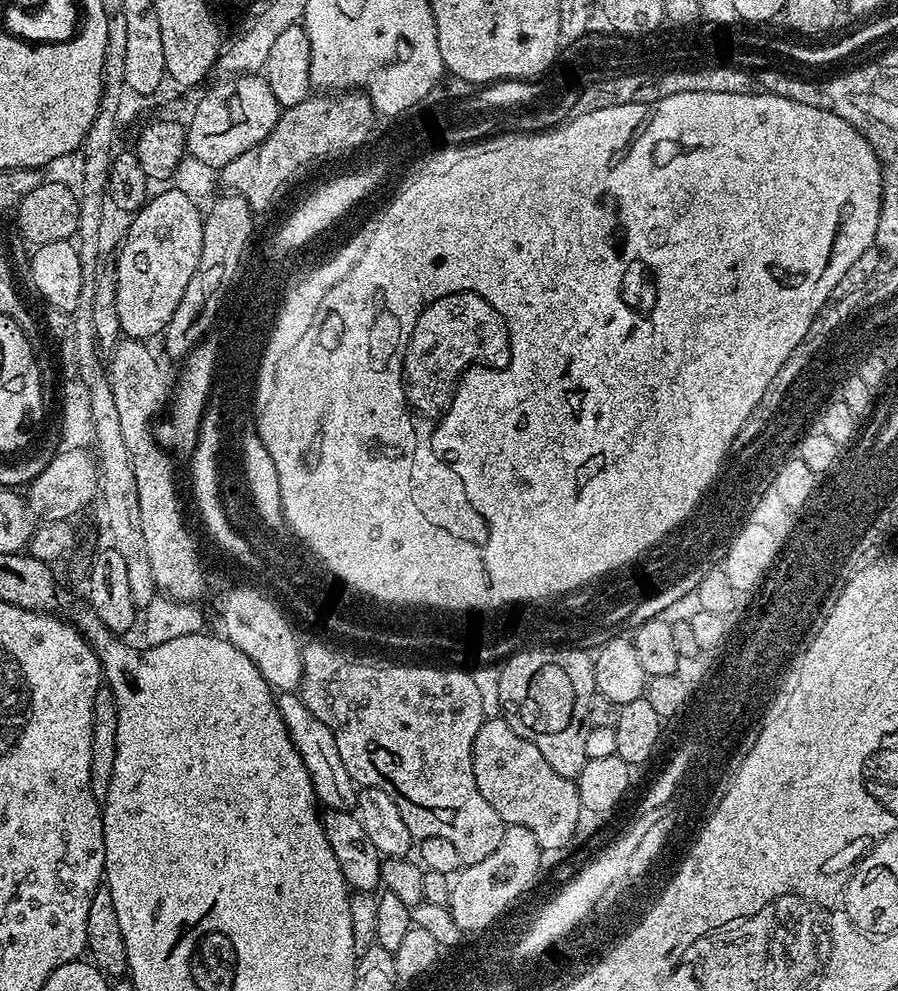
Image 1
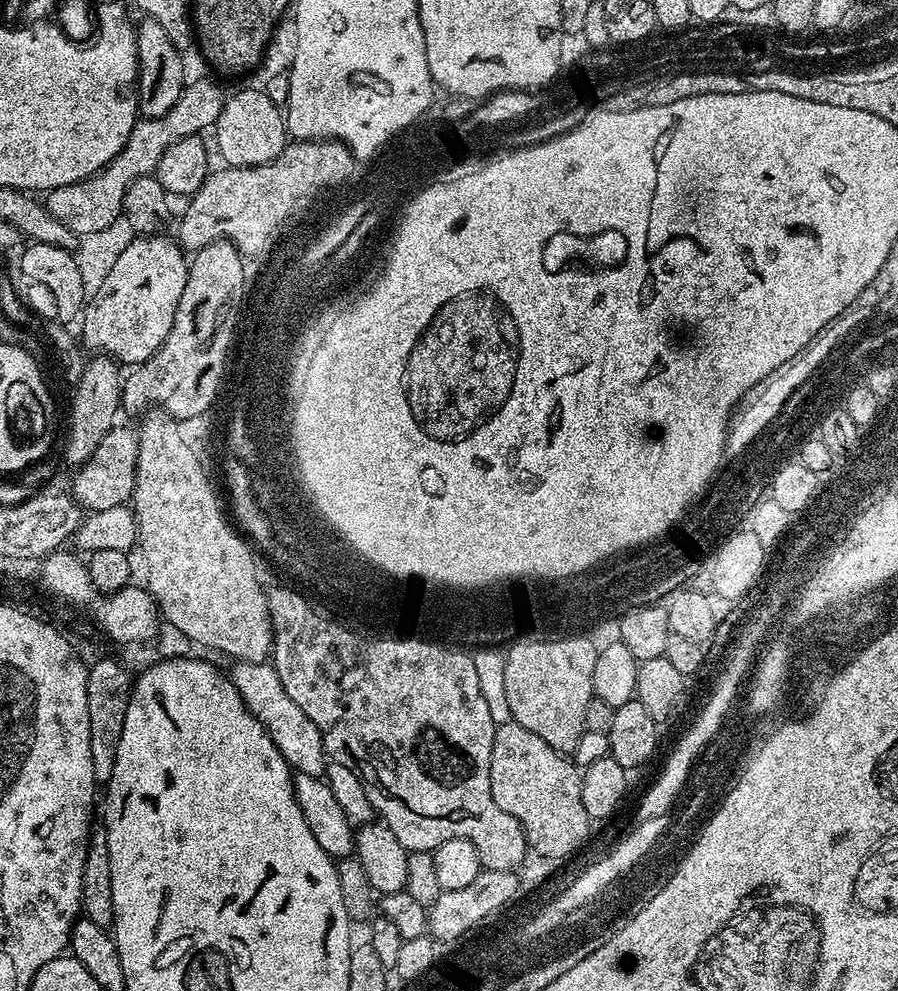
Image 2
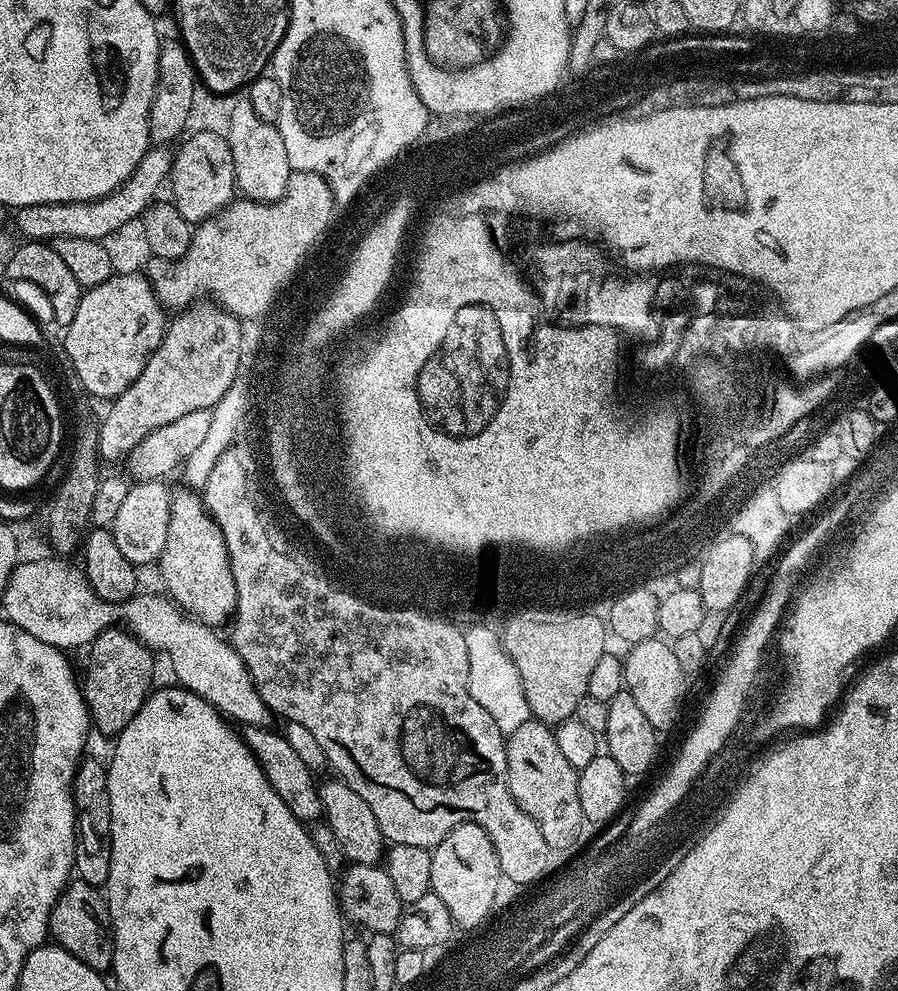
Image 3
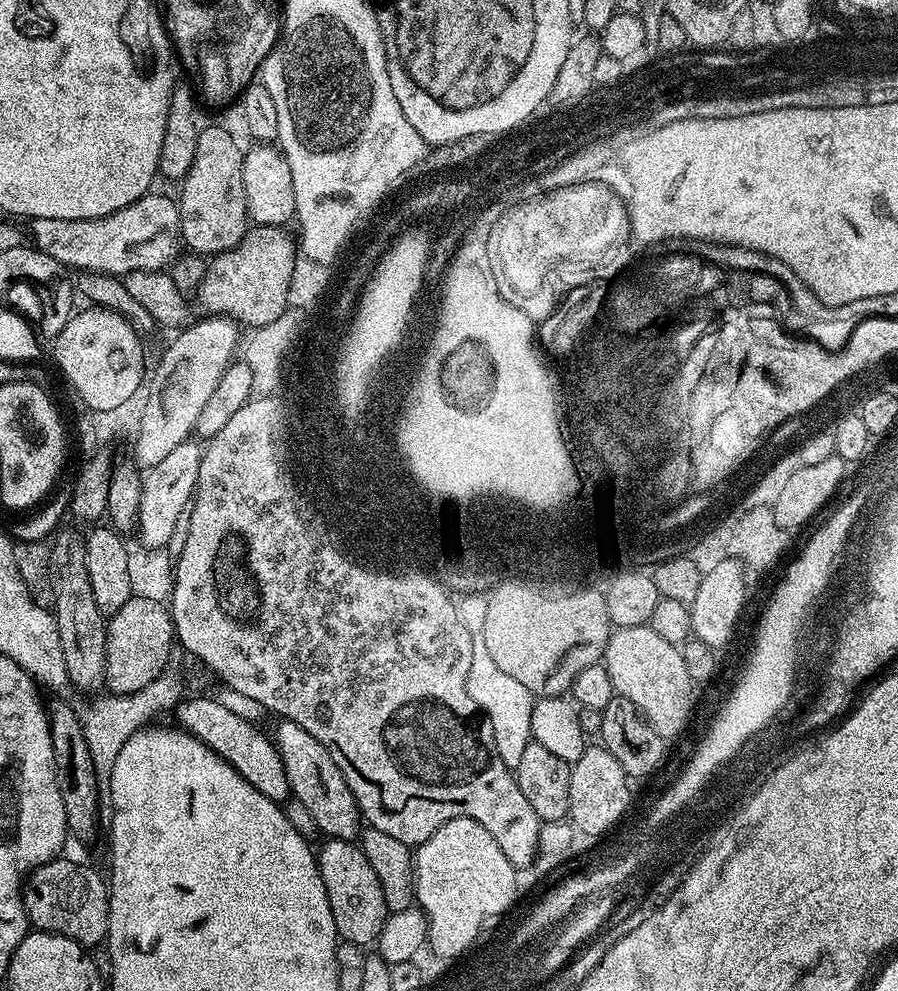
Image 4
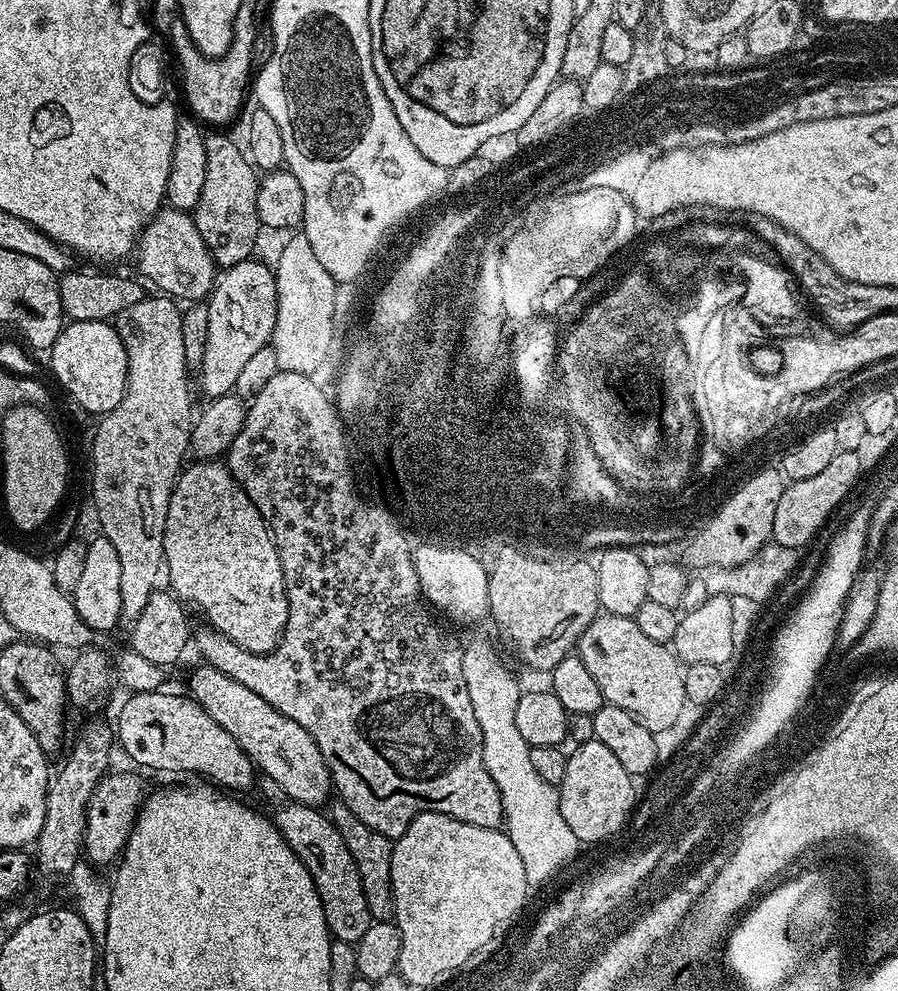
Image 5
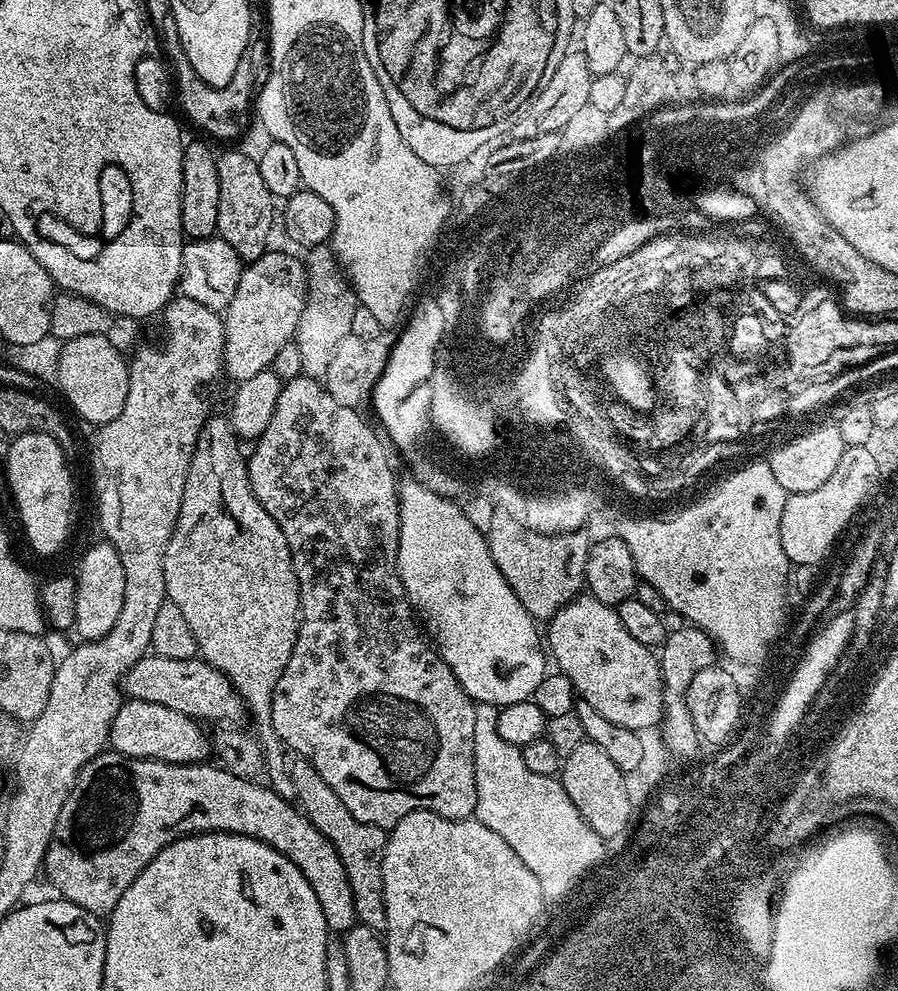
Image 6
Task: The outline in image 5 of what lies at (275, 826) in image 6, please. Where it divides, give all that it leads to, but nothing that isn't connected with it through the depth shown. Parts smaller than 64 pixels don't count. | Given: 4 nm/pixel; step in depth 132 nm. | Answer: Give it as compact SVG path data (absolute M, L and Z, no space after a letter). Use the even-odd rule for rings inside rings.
M109 771L98 782L86 810L86 830L84 831L84 851L87 863L115 865L119 861L126 842L132 833L132 823L140 813L140 806L146 799L144 784L132 772ZM289 802L283 808L275 809L274 823L292 853L306 866L310 878L314 878L333 940L356 945L374 921L370 906L366 906L366 894L362 894L358 866L354 866L354 858L350 858L350 850L346 850L346 842L342 842L342 834L338 834L331 815L324 813L323 816L322 813L320 808Z

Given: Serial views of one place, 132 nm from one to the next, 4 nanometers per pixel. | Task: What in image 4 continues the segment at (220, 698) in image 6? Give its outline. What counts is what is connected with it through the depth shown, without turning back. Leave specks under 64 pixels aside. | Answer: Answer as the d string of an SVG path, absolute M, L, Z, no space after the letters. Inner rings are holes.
M285 720L278 723L272 737L286 769L289 793L307 807L321 835L336 840L357 839L362 828L360 808L329 751L297 723Z

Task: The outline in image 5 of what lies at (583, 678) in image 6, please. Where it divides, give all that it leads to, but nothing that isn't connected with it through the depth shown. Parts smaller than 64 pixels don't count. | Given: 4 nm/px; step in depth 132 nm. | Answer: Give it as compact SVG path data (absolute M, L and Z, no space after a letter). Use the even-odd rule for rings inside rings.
M597 614L580 636L578 655L586 662L586 670L598 682L607 703L622 706L647 728L660 728L660 720L675 721L678 682L684 682L684 668L675 651L642 634L633 617Z

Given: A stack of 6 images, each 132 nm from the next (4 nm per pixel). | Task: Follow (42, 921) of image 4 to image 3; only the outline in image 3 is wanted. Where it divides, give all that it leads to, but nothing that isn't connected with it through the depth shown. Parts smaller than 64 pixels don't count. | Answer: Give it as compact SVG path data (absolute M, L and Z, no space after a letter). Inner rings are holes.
M76 878L60 892L58 902L50 914L48 931L51 939L74 958L86 962L95 972L104 974L111 969L114 958L112 919L108 917L108 902L105 893L97 885L87 884Z

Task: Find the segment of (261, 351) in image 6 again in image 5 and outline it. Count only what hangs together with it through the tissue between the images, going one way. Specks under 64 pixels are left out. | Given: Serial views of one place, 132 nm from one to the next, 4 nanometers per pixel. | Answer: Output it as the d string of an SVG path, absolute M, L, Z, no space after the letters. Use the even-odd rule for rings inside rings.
M257 258L238 262L219 273L212 295L207 297L209 329L202 364L198 371L200 388L205 397L229 395L235 389L238 374L258 350L270 344L278 314L276 274Z

